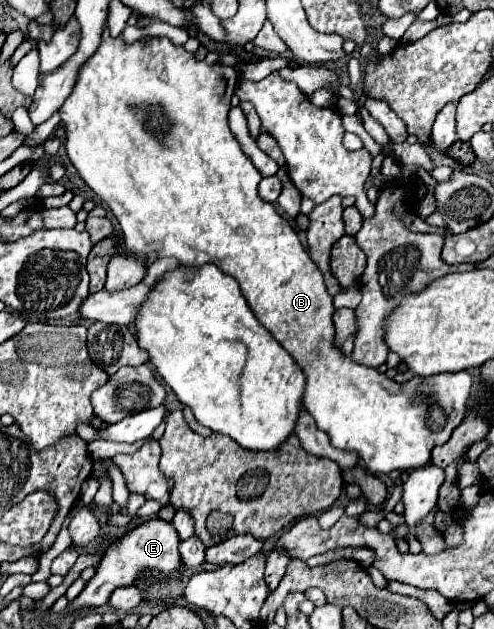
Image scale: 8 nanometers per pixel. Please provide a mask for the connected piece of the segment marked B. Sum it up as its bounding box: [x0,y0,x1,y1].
[59,28,473,474]

